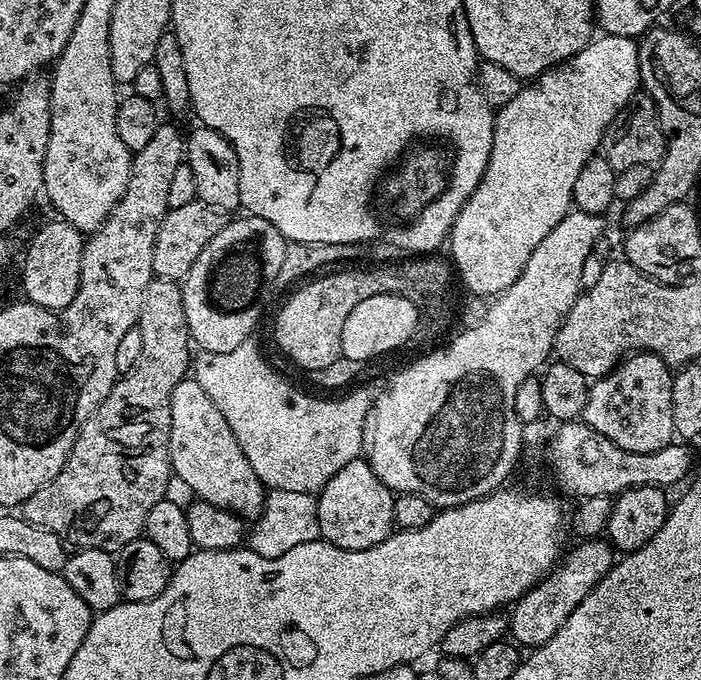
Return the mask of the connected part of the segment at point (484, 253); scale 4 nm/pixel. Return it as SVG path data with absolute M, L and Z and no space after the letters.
M600 34L590 41L578 54L574 54L569 58L569 60L564 60L561 64L556 64L548 69L548 71L542 73L542 75L535 77L531 82L525 83L520 89L518 98L513 98L504 109L495 113L494 119L496 125L494 126L494 138L490 146L490 158L486 162L486 170L482 174L478 186L470 194L468 201L462 206L462 210L456 213L456 221L452 223L450 233L453 260L451 260L451 263L458 273L459 283L461 285L464 283L469 288L467 291L471 295L495 298L501 292L506 291L516 281L518 274L522 274L522 270L526 266L530 254L534 254L534 246L538 246L538 242L542 242L542 238L546 238L546 234L550 234L550 230L554 230L554 226L558 226L558 222L562 222L564 215L573 207L572 191L574 190L574 182L578 178L578 173L581 172L582 166L586 166L588 160L597 155L604 138L605 130L614 122L616 115L625 111L631 105L632 97L637 95L640 87L639 43L630 36Z

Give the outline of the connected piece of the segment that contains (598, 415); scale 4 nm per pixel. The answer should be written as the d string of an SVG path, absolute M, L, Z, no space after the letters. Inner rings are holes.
M634 352L610 369L604 376L597 376L589 383L588 397L582 417L583 423L592 425L605 435L610 442L628 451L638 451L646 454L650 451L662 450L668 444L673 443L676 431L674 430L674 402L672 401L672 377L673 369L662 358L658 358L652 352Z

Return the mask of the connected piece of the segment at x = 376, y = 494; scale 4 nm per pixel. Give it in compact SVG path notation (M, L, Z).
M367 459L351 460L347 468L338 470L338 474L334 474L334 478L330 478L330 482L326 482L319 493L316 505L323 539L339 548L378 546L378 542L390 534L394 499L390 498L389 488L380 482Z

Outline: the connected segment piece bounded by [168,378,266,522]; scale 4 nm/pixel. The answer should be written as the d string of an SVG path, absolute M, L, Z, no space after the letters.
M186 378L174 386L174 394L170 398L170 442L168 443L168 463L171 471L193 492L197 501L213 504L216 508L225 508L227 512L235 512L245 521L255 521L264 509L266 489L258 474L254 474L254 466L246 462L246 454L242 454L242 446L234 438L234 430L230 430L226 418L222 418L222 410L214 406L210 394L198 386L195 378Z

